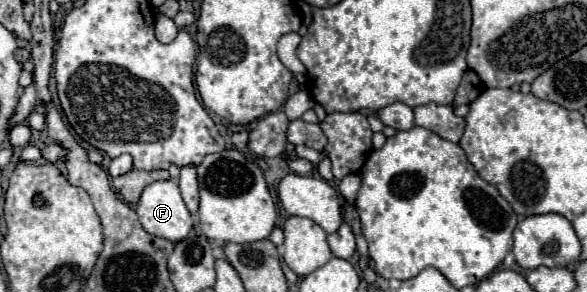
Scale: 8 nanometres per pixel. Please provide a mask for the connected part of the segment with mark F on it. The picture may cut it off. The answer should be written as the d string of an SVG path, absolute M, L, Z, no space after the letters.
M172 180L150 184L136 204L136 214L148 234L166 238L174 244L184 240L194 226L192 214L180 196L178 184Z

